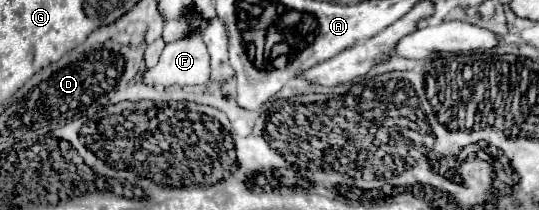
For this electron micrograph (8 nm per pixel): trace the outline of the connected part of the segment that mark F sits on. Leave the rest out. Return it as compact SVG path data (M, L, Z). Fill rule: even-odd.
M199 31L189 37L167 43L163 57L155 67L145 69L145 85L205 85L209 81L209 53L199 39Z

